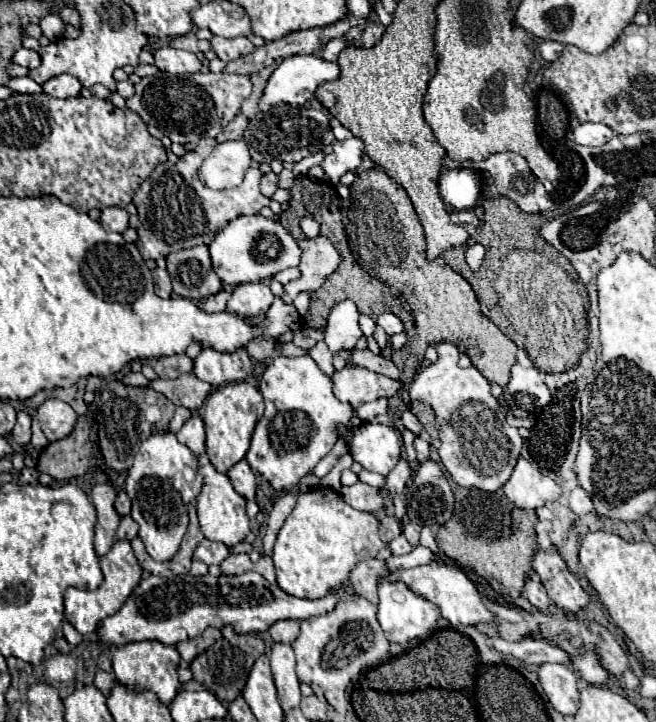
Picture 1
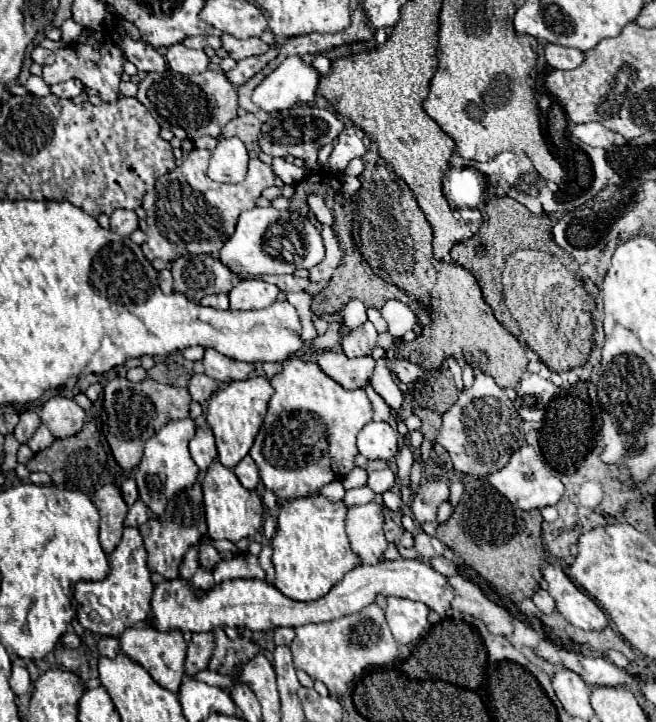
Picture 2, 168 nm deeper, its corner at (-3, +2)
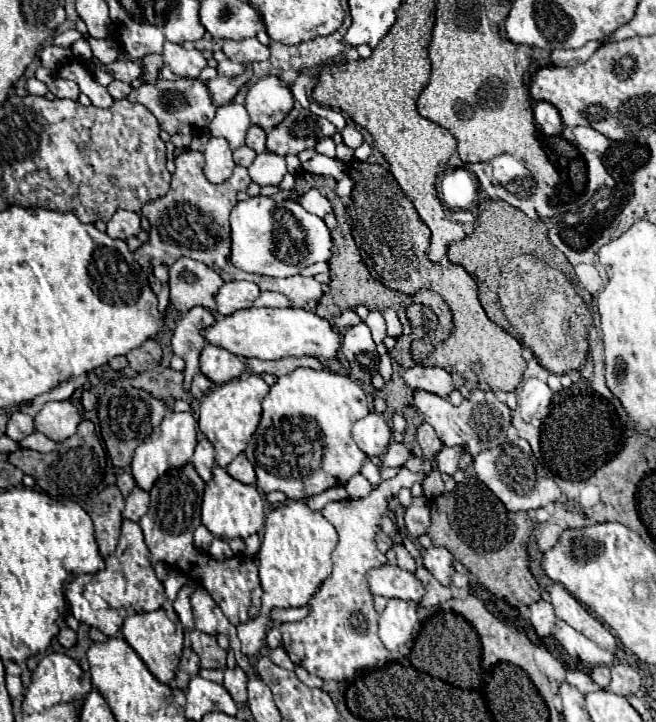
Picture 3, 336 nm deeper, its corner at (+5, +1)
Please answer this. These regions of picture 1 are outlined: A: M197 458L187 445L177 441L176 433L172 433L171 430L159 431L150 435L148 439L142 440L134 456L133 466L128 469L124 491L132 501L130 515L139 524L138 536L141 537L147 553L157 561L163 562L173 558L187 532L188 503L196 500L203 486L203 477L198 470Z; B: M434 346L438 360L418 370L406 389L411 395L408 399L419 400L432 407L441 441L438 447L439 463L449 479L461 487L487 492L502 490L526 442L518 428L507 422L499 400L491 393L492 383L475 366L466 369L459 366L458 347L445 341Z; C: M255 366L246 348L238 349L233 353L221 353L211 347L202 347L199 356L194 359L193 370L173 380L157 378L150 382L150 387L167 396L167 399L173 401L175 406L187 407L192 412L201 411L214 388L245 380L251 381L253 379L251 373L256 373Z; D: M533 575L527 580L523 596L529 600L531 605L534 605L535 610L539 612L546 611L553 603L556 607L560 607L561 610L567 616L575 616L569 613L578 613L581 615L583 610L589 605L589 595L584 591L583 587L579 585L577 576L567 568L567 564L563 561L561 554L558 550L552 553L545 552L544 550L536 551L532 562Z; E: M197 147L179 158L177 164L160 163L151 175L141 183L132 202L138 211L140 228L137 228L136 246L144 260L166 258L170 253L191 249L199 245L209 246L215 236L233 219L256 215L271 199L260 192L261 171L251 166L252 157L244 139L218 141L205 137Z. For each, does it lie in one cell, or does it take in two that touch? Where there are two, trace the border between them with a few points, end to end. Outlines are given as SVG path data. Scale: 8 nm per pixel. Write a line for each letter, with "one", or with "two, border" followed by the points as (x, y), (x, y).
A: one
B: one
C: two, border (192, 370), (198, 378), (205, 380), (213, 388)
D: two, border (534, 576), (540, 581), (552, 602)
E: two, border (217, 140), (197, 171), (198, 178), (206, 186), (215, 189), (237, 186), (250, 165)

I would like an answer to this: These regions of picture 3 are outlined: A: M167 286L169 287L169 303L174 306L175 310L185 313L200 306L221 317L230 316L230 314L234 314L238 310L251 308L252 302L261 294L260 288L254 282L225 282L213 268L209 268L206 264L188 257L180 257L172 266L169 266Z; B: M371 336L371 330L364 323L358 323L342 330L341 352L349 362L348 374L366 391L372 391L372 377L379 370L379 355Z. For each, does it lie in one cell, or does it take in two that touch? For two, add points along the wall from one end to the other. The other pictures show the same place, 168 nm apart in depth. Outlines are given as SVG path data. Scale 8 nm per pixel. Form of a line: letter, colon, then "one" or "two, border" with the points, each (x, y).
A: two, border (224, 281), (215, 293), (217, 313)
B: one

